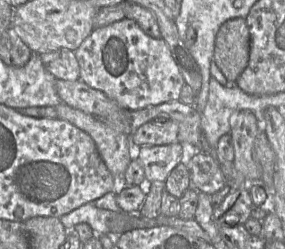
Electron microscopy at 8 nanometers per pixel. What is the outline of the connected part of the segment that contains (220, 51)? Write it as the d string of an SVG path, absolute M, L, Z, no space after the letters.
M245 18L224 22L215 39L213 60L227 81L236 80L245 70L250 54L250 33Z

